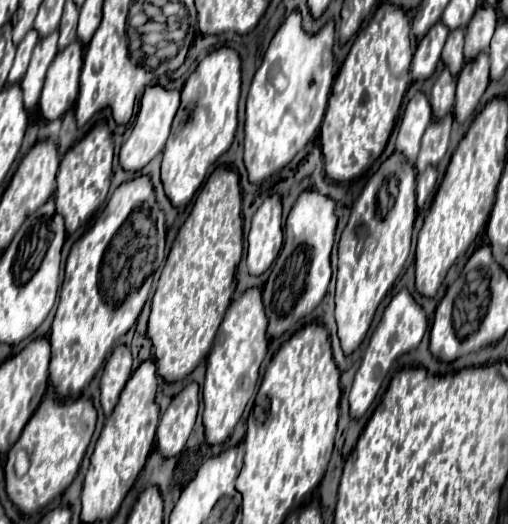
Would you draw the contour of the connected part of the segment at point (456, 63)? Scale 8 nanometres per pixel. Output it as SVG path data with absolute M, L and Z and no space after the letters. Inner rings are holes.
M462 29L450 31L448 41L446 41L446 45L444 45L444 51L442 51L442 61L444 61L444 65L448 67L448 71L450 71L454 77L456 77L456 75L460 73L460 69L464 67L462 47L464 47L464 31L462 31Z

